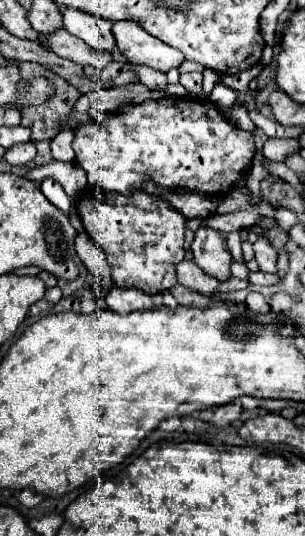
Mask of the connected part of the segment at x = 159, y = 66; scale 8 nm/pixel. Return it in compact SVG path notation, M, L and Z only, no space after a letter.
M135 21L113 23L113 33L117 39L117 49L129 63L141 63L157 71L169 71L183 63L183 53L165 45L163 41L151 37Z

